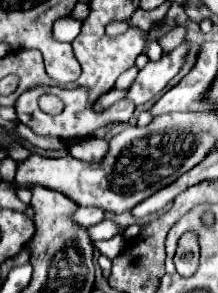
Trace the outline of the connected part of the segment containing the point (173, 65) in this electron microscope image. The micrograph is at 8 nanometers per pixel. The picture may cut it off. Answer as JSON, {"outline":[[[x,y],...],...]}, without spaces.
{"outline":[[[180,45],[172,53],[164,55],[160,61],[148,61],[148,65],[138,73],[136,83],[128,91],[128,99],[136,105],[146,105],[160,95],[160,91],[168,85],[168,81],[180,71],[184,63],[186,47]]]}

